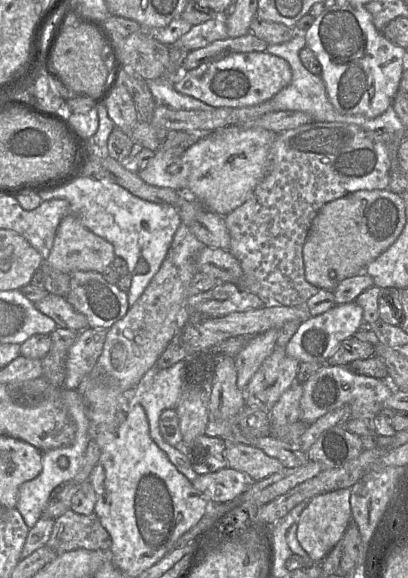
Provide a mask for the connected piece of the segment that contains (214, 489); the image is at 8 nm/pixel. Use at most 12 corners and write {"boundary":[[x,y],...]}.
{"boundary":[[229,467],[197,475],[193,487],[210,503],[236,499],[254,482]]}

